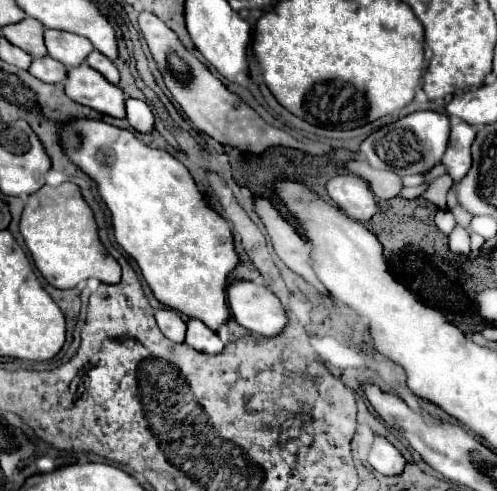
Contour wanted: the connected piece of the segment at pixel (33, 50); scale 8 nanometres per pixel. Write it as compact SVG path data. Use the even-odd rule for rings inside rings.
M25 17L19 23L3 27L3 37L9 39L13 45L25 49L33 57L45 57L47 49L43 43L43 25L31 17Z

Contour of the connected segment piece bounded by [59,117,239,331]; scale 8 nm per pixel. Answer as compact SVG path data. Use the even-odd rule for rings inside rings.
M73 117L69 121L63 121L59 125L59 143L63 147L63 153L97 183L97 191L111 211L113 235L117 243L137 261L143 279L151 287L153 295L165 307L195 317L209 329L217 331L219 325L229 319L225 285L229 273L239 263L239 257L233 247L229 223L205 203L187 167L167 151L147 147L131 131L117 129L97 119Z

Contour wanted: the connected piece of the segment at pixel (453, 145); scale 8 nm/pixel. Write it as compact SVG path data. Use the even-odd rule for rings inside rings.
M457 121L451 125L449 147L441 163L447 167L447 175L455 183L459 183L471 169L471 143L475 139L475 133L475 127L465 121Z

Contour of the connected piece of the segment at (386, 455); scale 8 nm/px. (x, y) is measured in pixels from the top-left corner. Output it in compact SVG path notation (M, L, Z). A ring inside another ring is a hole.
M377 433L373 437L373 445L369 449L367 461L381 475L399 475L405 467L405 459L399 453L399 449L395 449L387 437Z

